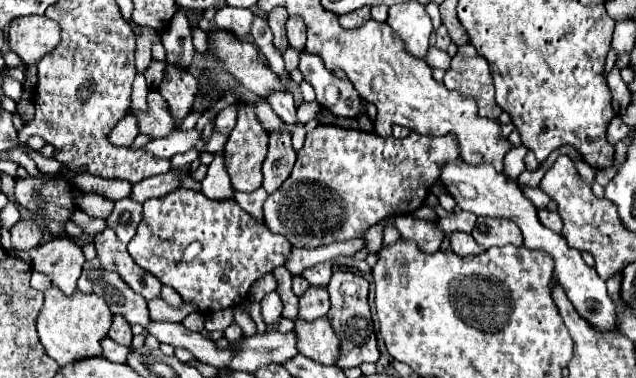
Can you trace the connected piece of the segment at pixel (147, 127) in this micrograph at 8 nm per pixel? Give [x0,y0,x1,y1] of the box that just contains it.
[136,89,176,137]

